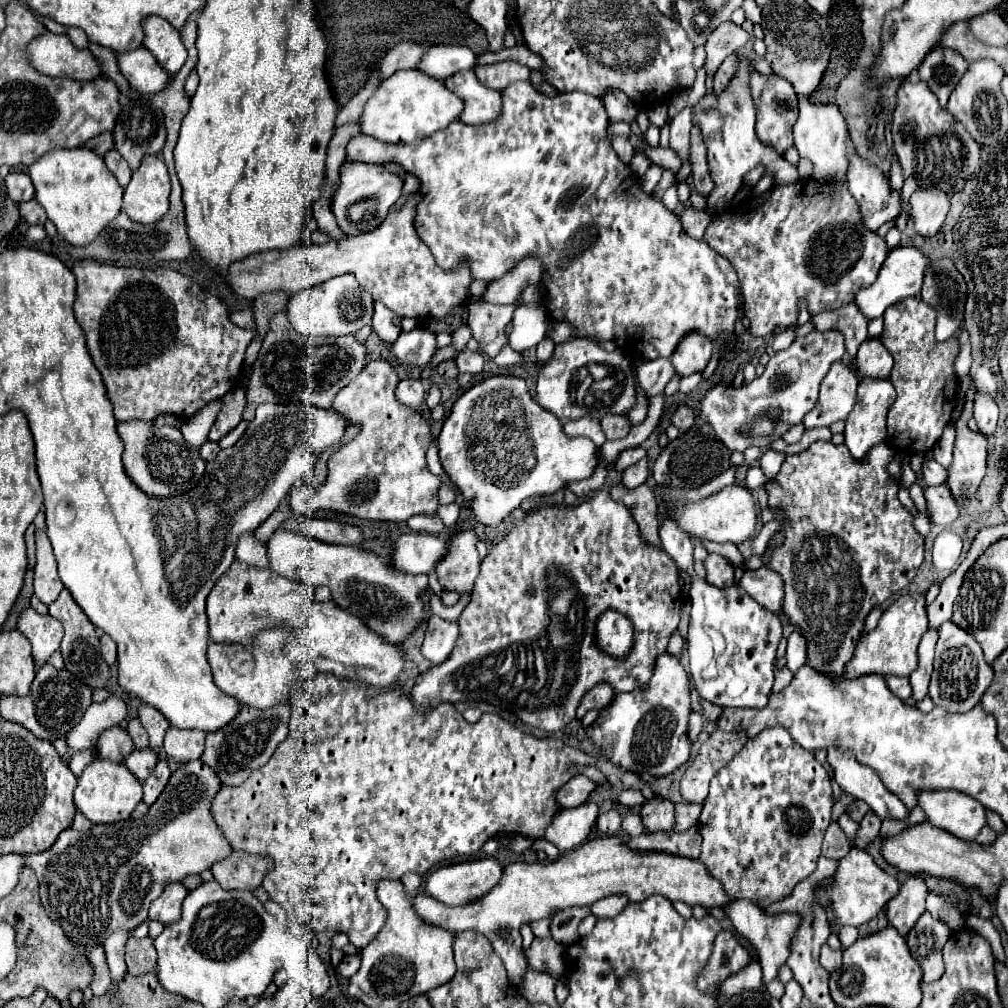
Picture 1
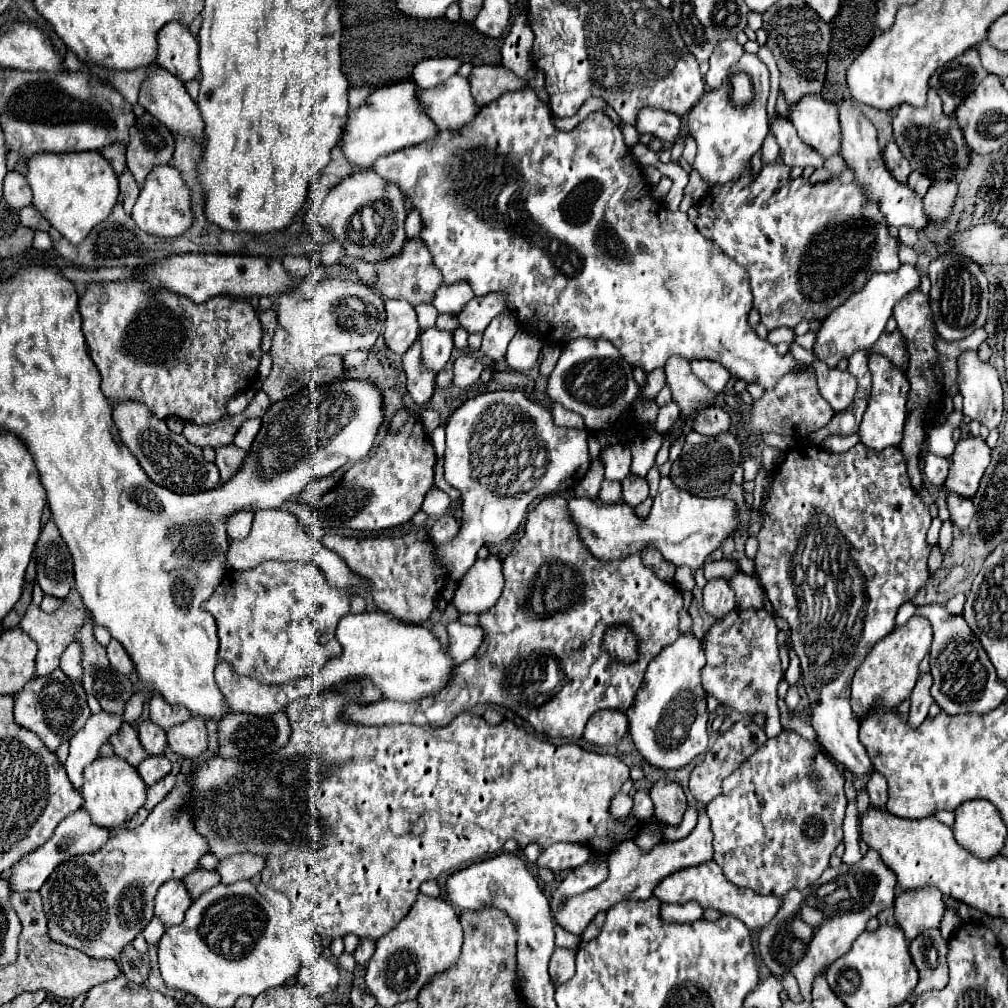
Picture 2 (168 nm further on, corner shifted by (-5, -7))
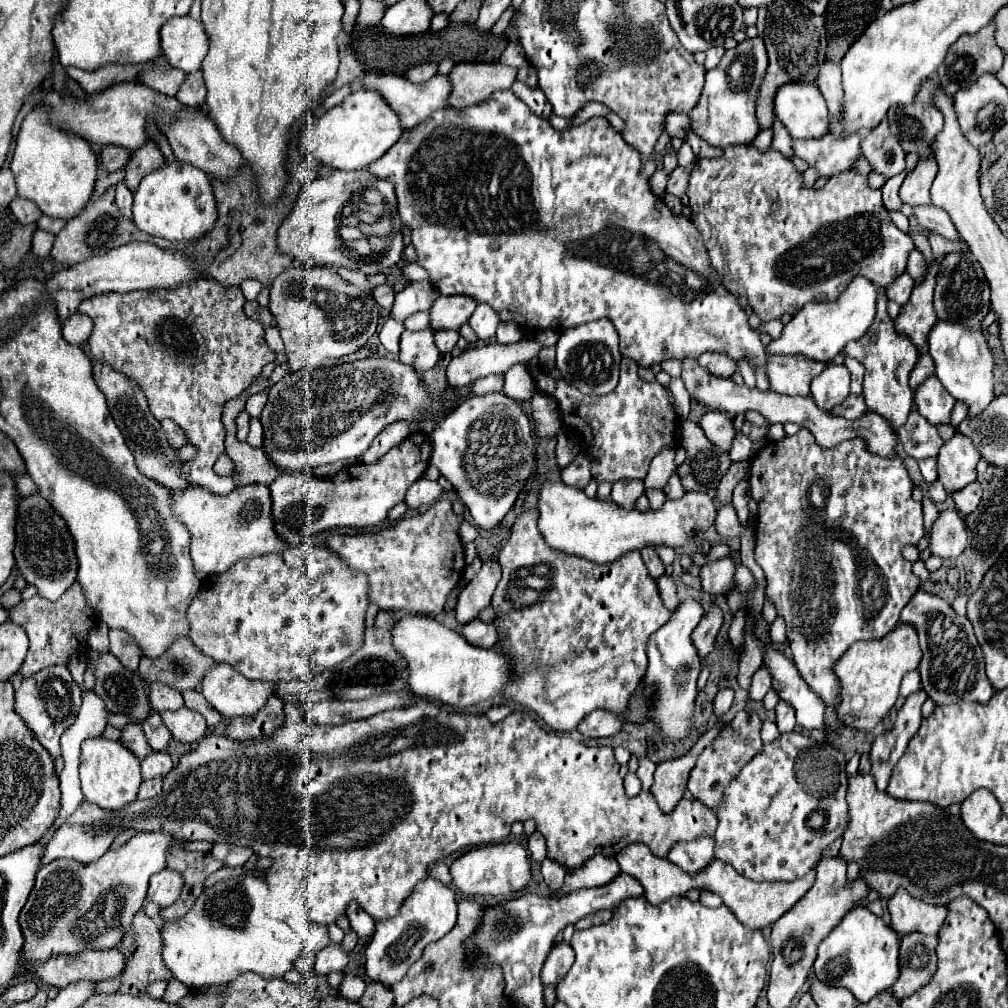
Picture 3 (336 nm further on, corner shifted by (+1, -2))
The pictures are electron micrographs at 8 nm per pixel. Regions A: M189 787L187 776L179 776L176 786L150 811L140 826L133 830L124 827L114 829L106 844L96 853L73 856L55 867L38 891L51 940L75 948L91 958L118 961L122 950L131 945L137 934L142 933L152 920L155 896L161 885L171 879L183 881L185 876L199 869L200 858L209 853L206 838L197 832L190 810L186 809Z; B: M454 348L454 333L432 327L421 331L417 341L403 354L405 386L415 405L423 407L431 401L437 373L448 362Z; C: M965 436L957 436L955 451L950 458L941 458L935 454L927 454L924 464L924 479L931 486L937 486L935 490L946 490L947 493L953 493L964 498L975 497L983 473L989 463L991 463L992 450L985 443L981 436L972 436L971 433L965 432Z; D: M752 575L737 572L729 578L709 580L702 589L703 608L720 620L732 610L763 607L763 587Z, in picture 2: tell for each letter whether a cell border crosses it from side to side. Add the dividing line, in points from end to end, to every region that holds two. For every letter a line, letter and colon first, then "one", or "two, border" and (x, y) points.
A: one
B: two, border (418, 339), (421, 349), (421, 360), (436, 373)
C: two, border (949, 458), (947, 473), (943, 488)
D: two, border (727, 579), (726, 581), (734, 594), (736, 608)

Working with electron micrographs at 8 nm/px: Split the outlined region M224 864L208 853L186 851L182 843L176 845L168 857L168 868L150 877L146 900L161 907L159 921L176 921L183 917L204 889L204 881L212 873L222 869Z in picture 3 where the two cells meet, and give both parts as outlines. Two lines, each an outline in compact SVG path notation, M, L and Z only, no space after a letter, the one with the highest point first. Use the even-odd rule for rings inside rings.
M182 843L176 845L168 857L168 868L183 876L184 887L173 905L163 908L159 921L176 921L183 917L204 889L204 881L212 873L222 869L224 864L208 853L186 851Z
M165 868L150 877L146 900L159 905L163 910L163 908L168 908L177 901L183 887L183 876L177 871Z

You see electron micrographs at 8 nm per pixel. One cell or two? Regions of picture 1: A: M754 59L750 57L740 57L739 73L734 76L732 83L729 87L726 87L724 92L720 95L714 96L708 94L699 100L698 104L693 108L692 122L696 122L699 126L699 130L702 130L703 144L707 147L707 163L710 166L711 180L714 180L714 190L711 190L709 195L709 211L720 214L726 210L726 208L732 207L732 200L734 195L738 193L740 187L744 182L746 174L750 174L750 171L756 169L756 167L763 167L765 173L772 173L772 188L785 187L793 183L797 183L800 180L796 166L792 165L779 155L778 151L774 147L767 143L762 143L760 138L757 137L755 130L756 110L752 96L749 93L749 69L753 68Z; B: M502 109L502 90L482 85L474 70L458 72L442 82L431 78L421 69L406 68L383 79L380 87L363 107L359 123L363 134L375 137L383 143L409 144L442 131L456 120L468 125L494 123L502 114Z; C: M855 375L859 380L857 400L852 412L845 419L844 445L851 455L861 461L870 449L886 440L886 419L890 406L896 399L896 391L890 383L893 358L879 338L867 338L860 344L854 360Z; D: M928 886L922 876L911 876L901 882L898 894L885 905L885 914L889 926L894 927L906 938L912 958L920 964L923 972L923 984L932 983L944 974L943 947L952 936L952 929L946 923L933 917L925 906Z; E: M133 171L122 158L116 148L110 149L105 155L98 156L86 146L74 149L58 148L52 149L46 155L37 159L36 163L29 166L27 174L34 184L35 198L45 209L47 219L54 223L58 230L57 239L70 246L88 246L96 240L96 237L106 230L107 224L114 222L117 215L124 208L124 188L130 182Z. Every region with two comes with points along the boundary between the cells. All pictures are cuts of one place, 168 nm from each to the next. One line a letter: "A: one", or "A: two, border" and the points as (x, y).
A: one
B: two, border (442, 82), (463, 104), (462, 110), (458, 115), (459, 119)
C: two, border (859, 380), (864, 377), (886, 378), (888, 380)
D: two, border (926, 910), (909, 929), (906, 937)
E: two, border (102, 156), (101, 158), (107, 170), (123, 189)

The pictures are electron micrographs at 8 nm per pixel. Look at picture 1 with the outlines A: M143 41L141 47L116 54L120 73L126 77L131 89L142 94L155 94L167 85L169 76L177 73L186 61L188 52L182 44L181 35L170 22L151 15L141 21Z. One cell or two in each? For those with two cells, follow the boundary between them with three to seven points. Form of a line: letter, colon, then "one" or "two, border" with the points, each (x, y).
A: two, border (141, 46), (154, 57), (157, 63), (169, 75)

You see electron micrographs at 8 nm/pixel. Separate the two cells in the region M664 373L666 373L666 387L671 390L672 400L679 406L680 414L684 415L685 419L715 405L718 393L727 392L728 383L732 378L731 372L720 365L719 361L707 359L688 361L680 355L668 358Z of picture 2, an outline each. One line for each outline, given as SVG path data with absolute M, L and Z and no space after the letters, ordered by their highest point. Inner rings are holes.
M680 355L668 358L665 363L666 387L672 392L672 400L681 409L685 419L698 411L715 405L718 393L711 391L702 380L692 372L690 361Z
M702 359L690 361L692 372L699 377L711 391L717 393L727 392L727 387L732 378L731 372L720 365L719 361Z

